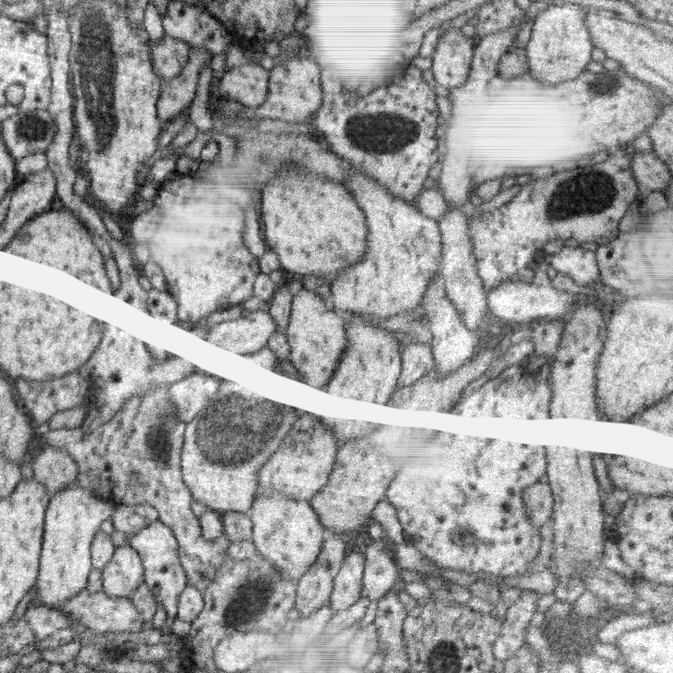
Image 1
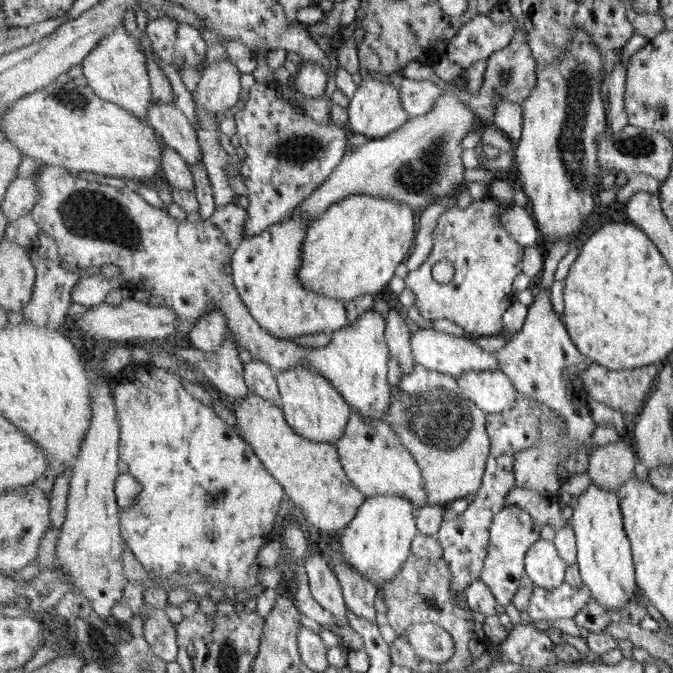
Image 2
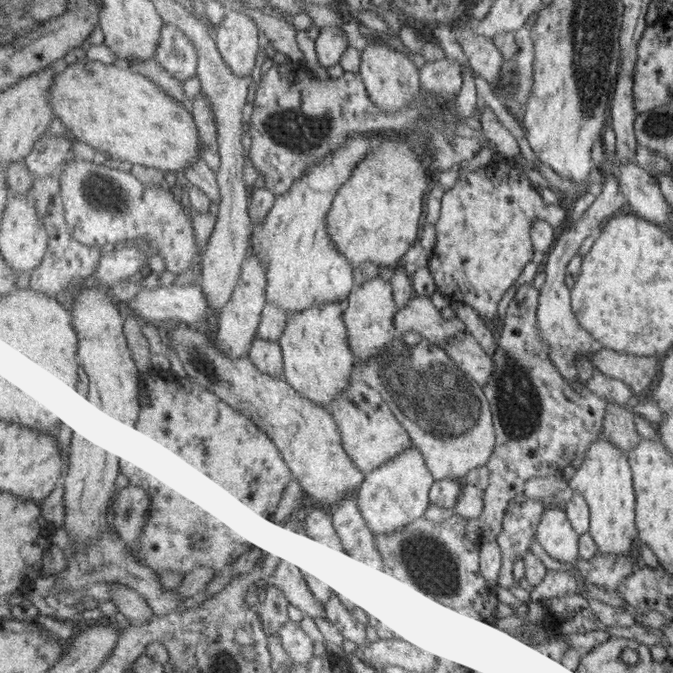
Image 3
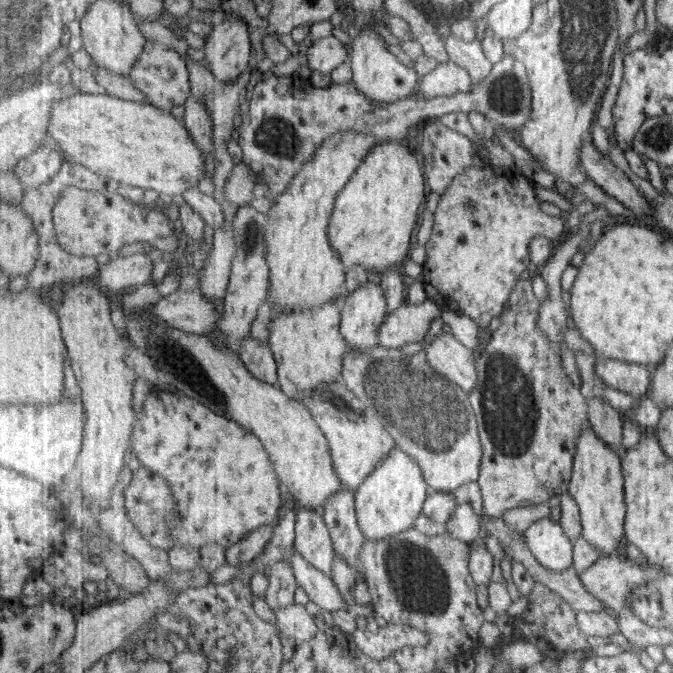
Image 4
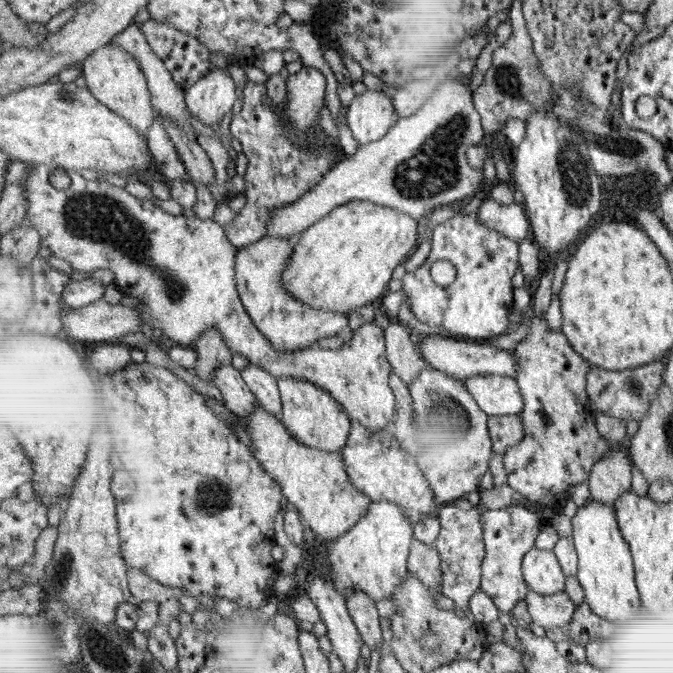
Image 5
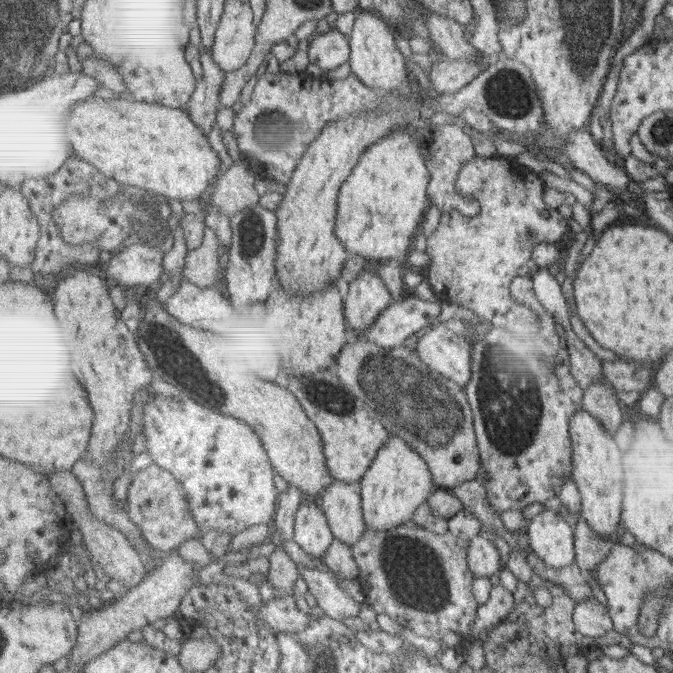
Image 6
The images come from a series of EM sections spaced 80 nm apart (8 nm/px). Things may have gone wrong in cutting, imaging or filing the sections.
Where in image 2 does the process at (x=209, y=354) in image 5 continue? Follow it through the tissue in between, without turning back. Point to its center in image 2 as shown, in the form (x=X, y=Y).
(x=208, y=334)

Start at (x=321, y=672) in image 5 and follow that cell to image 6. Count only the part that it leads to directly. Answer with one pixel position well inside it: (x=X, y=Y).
(x=284, y=615)

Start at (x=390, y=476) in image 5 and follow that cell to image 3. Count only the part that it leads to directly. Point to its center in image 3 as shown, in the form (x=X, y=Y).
(x=372, y=435)

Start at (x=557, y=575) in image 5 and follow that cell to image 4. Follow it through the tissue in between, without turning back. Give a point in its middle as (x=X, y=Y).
(x=554, y=548)

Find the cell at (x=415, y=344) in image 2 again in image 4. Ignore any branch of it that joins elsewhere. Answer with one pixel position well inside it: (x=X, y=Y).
(x=412, y=323)

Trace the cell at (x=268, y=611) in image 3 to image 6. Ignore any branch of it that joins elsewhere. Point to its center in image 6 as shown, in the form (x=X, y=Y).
(x=283, y=574)

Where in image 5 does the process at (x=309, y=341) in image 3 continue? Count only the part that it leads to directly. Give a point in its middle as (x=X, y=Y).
(x=312, y=415)

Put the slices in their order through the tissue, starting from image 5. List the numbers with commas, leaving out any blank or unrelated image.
5, 2, 1, 3, 4, 6

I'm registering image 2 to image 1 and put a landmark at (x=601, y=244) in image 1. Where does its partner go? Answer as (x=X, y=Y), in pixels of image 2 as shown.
(x=77, y=264)

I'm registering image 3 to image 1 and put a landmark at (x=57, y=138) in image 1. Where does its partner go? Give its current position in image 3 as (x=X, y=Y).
(x=627, y=139)

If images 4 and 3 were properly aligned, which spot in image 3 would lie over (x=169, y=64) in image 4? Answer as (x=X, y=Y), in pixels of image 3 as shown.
(x=182, y=41)

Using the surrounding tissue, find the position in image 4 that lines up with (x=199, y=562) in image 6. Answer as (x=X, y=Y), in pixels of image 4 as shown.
(x=199, y=562)

